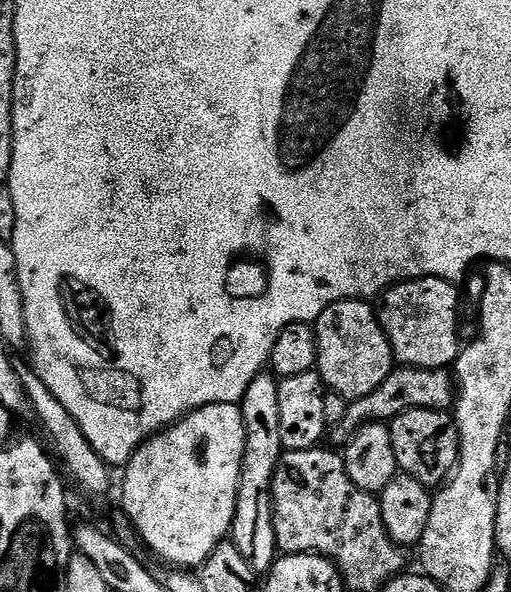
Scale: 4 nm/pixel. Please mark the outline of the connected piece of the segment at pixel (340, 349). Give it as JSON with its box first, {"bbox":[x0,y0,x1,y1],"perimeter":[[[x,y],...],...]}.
{"bbox":[315,299,395,401],"perimeter":[[[368,299],[340,300],[315,321],[317,334],[317,367],[326,389],[339,394],[344,400],[354,401],[379,390],[393,372],[395,357],[391,342],[381,325],[378,309]]]}

